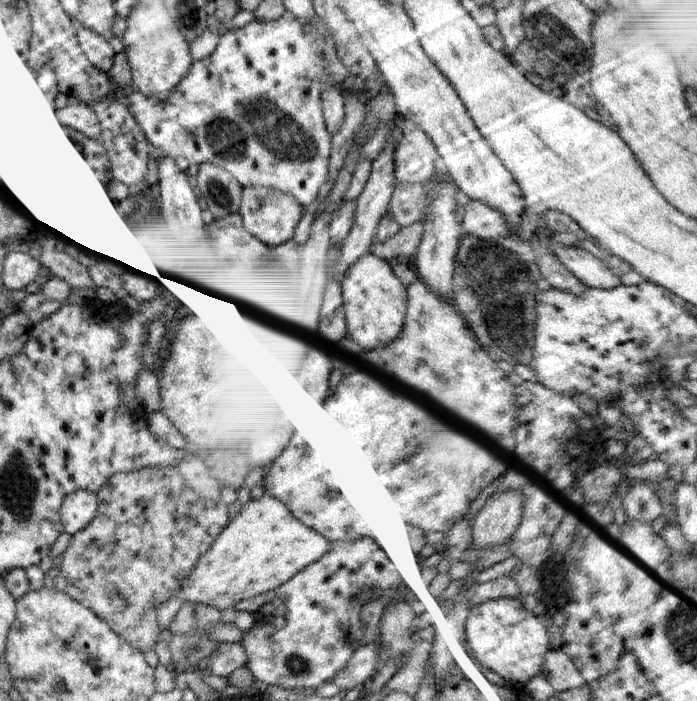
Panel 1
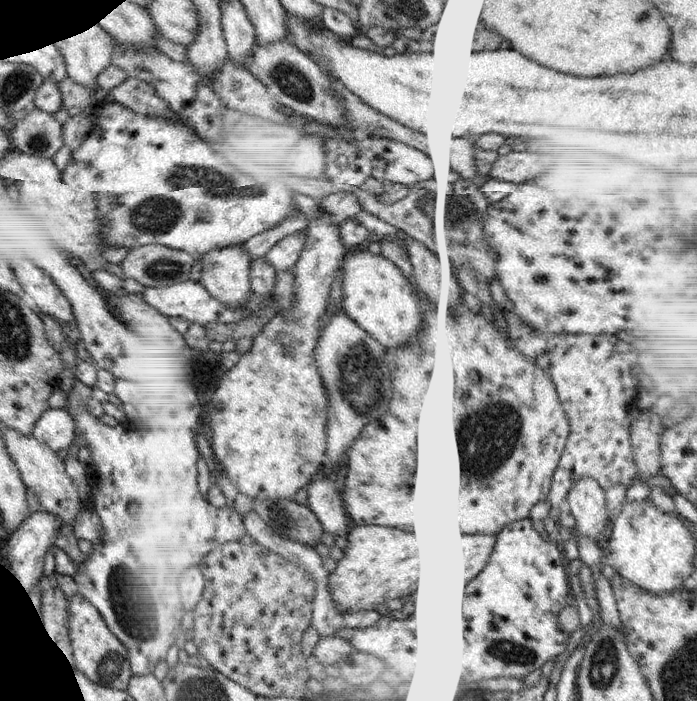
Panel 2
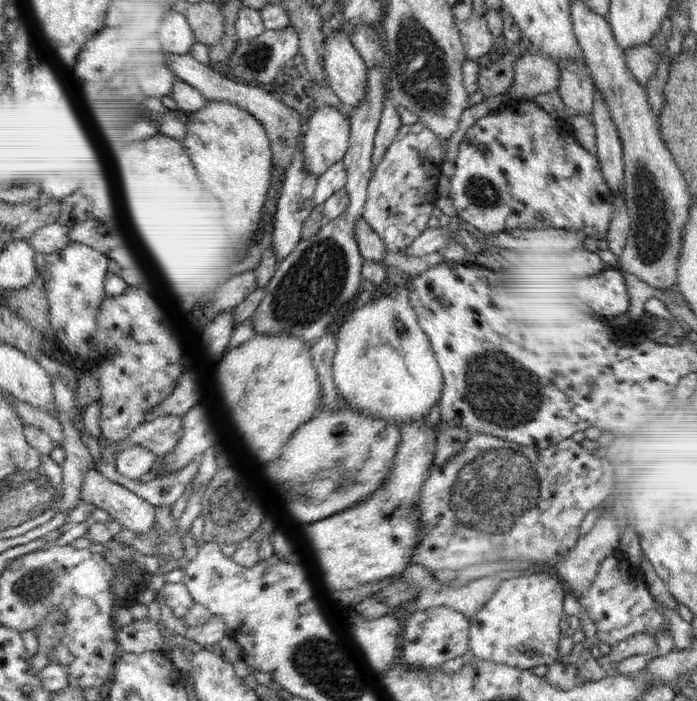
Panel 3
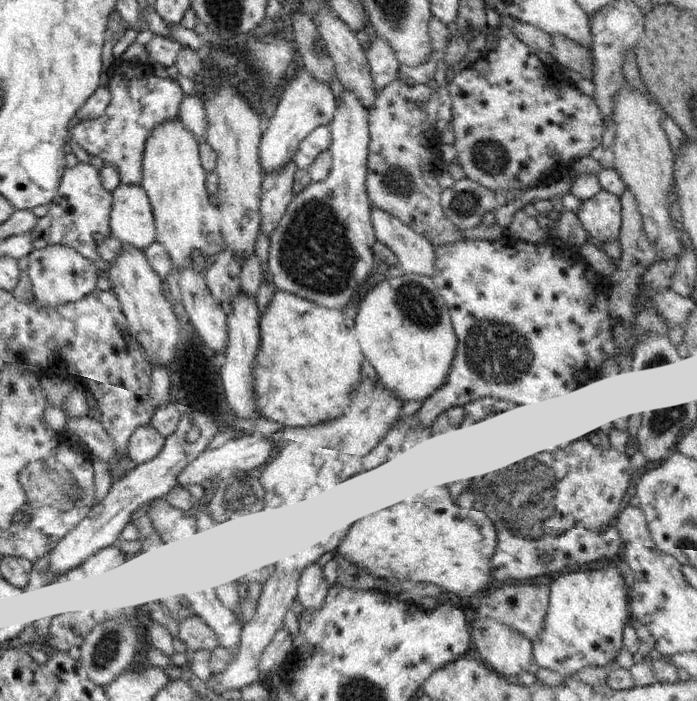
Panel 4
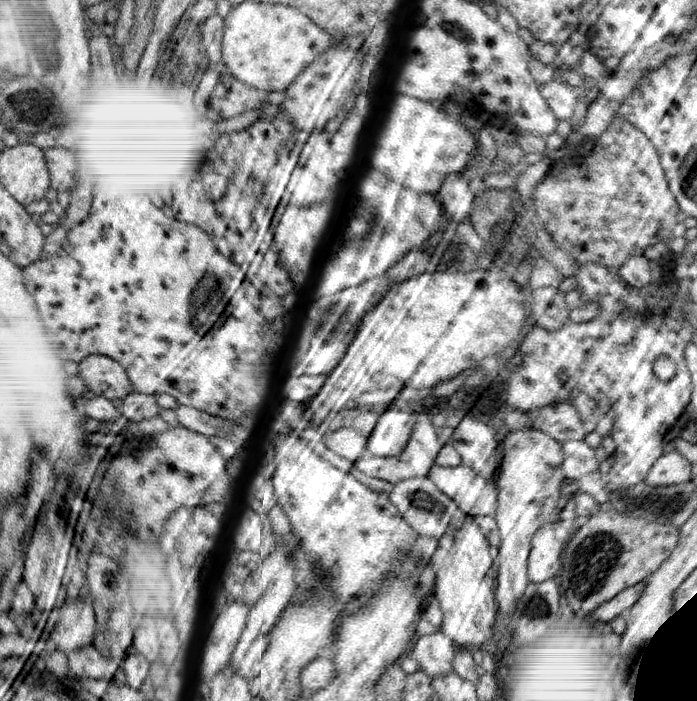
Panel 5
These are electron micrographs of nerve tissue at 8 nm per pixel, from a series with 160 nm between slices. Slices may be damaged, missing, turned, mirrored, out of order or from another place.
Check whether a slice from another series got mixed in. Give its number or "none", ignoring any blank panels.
none

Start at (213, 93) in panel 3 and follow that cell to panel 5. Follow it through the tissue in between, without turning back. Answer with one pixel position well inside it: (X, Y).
(457, 691)

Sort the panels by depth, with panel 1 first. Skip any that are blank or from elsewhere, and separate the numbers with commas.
1, 2, 5, 3, 4

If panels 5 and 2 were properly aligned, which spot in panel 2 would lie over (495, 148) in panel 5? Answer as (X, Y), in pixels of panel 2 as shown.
(346, 592)

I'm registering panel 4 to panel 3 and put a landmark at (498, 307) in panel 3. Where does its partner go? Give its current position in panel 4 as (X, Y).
(507, 260)

